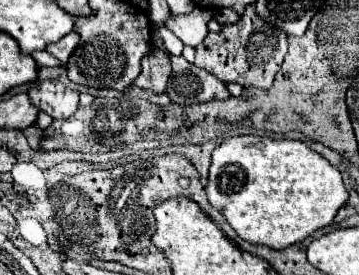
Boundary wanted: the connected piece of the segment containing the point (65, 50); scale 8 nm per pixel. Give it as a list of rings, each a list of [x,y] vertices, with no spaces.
[[[72,31],[72,33],[68,33],[64,39],[60,39],[58,43],[50,43],[50,45],[46,47],[46,51],[48,51],[48,53],[52,53],[54,57],[58,57],[62,65],[66,65],[66,63],[68,63],[68,57],[70,57],[70,55],[72,55],[72,51],[76,49],[78,41],[80,41],[78,33],[74,33],[74,31]]]

